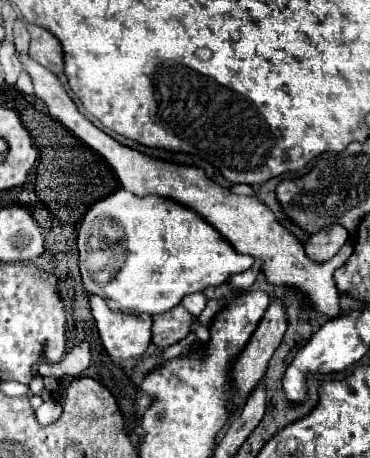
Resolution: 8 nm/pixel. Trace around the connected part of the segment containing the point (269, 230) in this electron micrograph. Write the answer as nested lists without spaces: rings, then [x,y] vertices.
[[[27,55],[21,59],[21,63],[23,63],[23,69],[31,75],[33,85],[35,85],[35,95],[47,105],[49,115],[53,119],[57,119],[61,125],[65,125],[87,147],[91,147],[95,153],[99,153],[113,167],[123,189],[127,189],[135,195],[161,195],[161,197],[169,197],[169,199],[175,199],[175,201],[187,205],[189,209],[197,211],[203,219],[207,219],[239,253],[249,253],[255,259],[259,259],[263,263],[263,273],[269,283],[297,287],[299,291],[309,295],[311,305],[317,311],[321,311],[329,317],[339,315],[339,295],[337,295],[333,273],[353,253],[353,239],[349,239],[341,247],[341,251],[333,259],[329,259],[329,263],[315,263],[313,259],[307,259],[307,253],[303,253],[305,245],[277,221],[273,211],[263,201],[259,201],[257,197],[245,197],[245,195],[231,193],[229,189],[211,181],[205,175],[205,171],[197,165],[179,165],[179,163],[163,161],[163,159],[149,157],[145,153],[139,153],[131,147],[117,143],[111,135],[107,135],[105,131],[95,127],[85,115],[79,113],[77,105],[71,101],[69,93],[63,89],[63,85],[51,71],[41,67]]]

